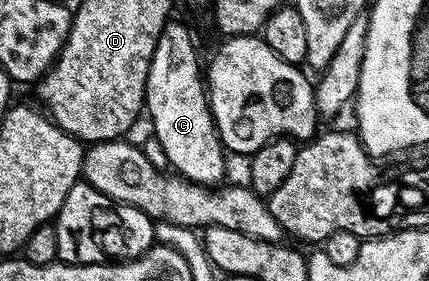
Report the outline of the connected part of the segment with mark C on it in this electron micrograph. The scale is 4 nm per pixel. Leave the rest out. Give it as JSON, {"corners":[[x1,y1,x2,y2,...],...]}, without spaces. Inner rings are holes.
{"corners":[[169,20,164,25,156,41,146,80,144,105,146,118,148,114,152,130,156,133,156,142,179,177,209,188,225,181,226,151,220,140,220,133,216,130,216,121,212,119,212,110,208,106,202,58,200,62,191,32,176,20]]}

